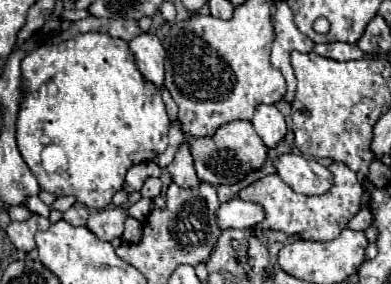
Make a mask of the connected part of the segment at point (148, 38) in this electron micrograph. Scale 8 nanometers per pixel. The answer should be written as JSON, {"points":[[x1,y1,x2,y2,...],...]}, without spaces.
{"points":[[141,33,139,37,135,37,129,43,135,59,137,59,137,67,141,71,141,75,151,81,155,87,163,87,163,59,165,59,165,49,161,45,161,41,155,35,149,33]]}

